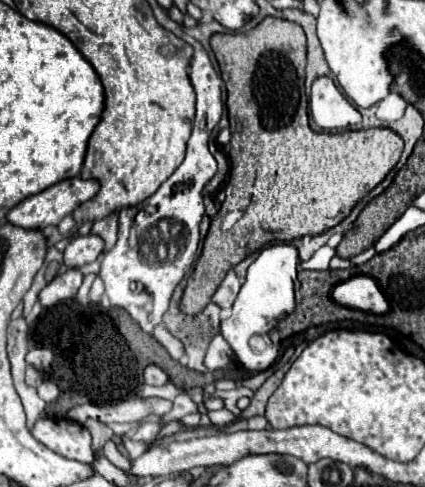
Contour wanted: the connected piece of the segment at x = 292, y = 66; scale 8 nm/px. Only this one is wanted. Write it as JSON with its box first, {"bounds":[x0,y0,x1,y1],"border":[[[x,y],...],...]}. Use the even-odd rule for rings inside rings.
{"bounds":[180,16,404,314],"border":[[[268,16],[248,32],[214,34],[210,38],[210,46],[228,90],[226,104],[232,132],[230,178],[226,186],[226,200],[212,218],[202,254],[184,288],[184,296],[180,300],[180,310],[184,314],[198,314],[204,310],[226,272],[264,244],[274,240],[294,240],[306,234],[322,234],[342,222],[350,214],[352,206],[378,186],[398,164],[404,148],[402,138],[390,128],[368,128],[338,134],[322,134],[310,128],[308,98],[304,92],[306,36],[300,24]]]}

